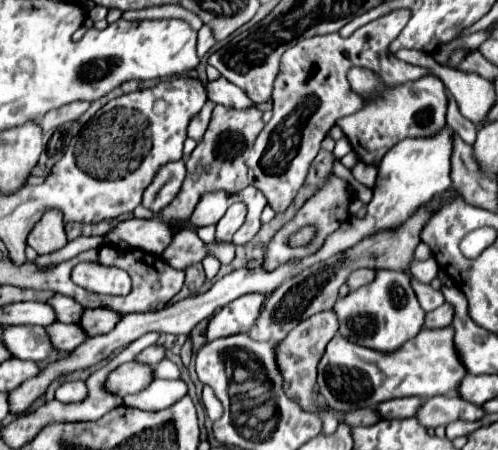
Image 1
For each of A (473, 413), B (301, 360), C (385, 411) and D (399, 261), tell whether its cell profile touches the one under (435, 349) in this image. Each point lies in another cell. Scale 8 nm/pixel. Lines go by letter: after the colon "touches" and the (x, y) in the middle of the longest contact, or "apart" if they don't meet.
A: touches (438, 395)
B: touches (319, 362)
C: touches (401, 397)
D: apart

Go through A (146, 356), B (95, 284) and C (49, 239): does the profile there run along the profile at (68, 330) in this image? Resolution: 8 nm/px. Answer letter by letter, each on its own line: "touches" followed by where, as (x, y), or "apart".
A: apart
B: apart
C: apart

